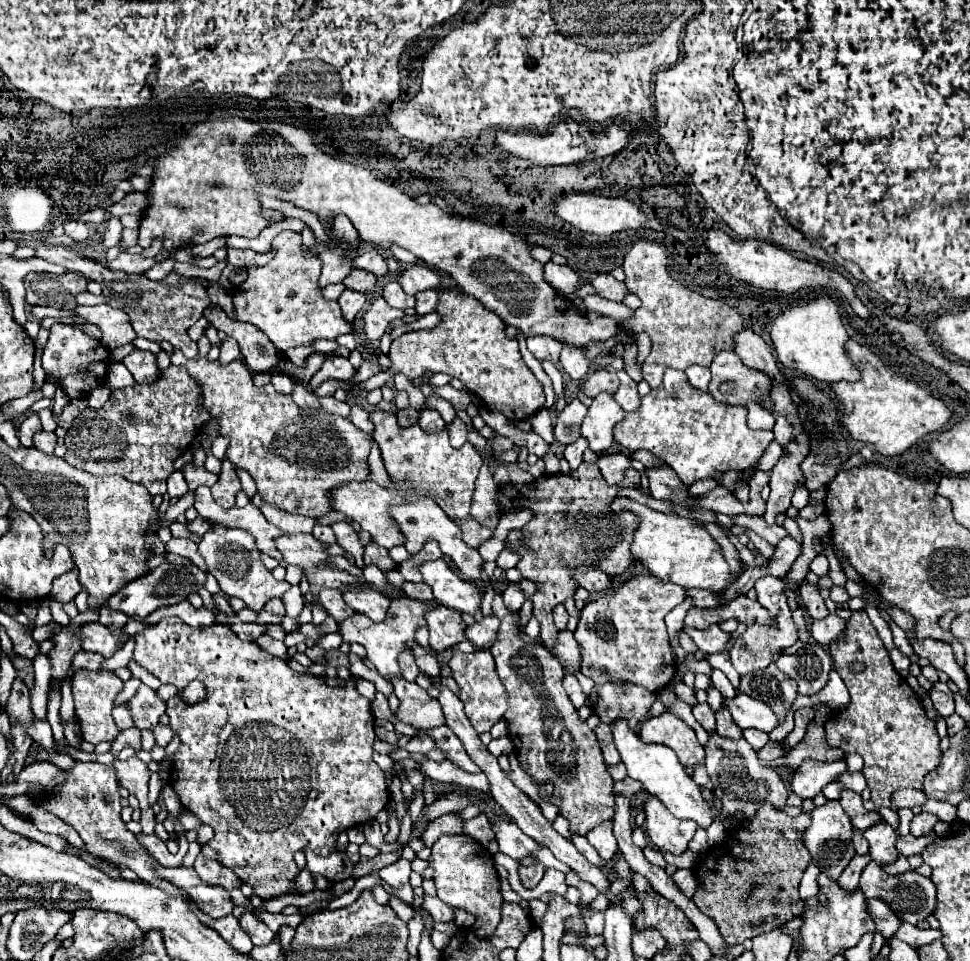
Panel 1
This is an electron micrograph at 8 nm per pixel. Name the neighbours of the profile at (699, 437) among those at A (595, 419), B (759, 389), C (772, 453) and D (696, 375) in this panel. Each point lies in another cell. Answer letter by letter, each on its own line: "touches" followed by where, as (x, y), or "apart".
A: touches (615, 425)
B: touches (724, 401)
C: touches (762, 453)
D: touches (691, 385)

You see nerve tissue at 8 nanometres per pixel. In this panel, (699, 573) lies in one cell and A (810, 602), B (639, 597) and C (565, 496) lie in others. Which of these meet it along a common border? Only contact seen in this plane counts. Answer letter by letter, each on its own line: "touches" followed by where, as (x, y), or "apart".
A: apart
B: touches (666, 581)
C: touches (634, 530)

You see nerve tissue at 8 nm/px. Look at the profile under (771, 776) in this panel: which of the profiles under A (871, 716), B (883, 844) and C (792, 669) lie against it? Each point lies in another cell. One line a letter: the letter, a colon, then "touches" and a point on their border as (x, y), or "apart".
A: apart
B: apart
C: apart

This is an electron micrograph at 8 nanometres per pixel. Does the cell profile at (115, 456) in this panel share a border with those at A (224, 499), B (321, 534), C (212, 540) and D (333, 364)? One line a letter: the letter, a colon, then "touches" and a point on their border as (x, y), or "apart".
A: apart
B: apart
C: apart
D: apart

